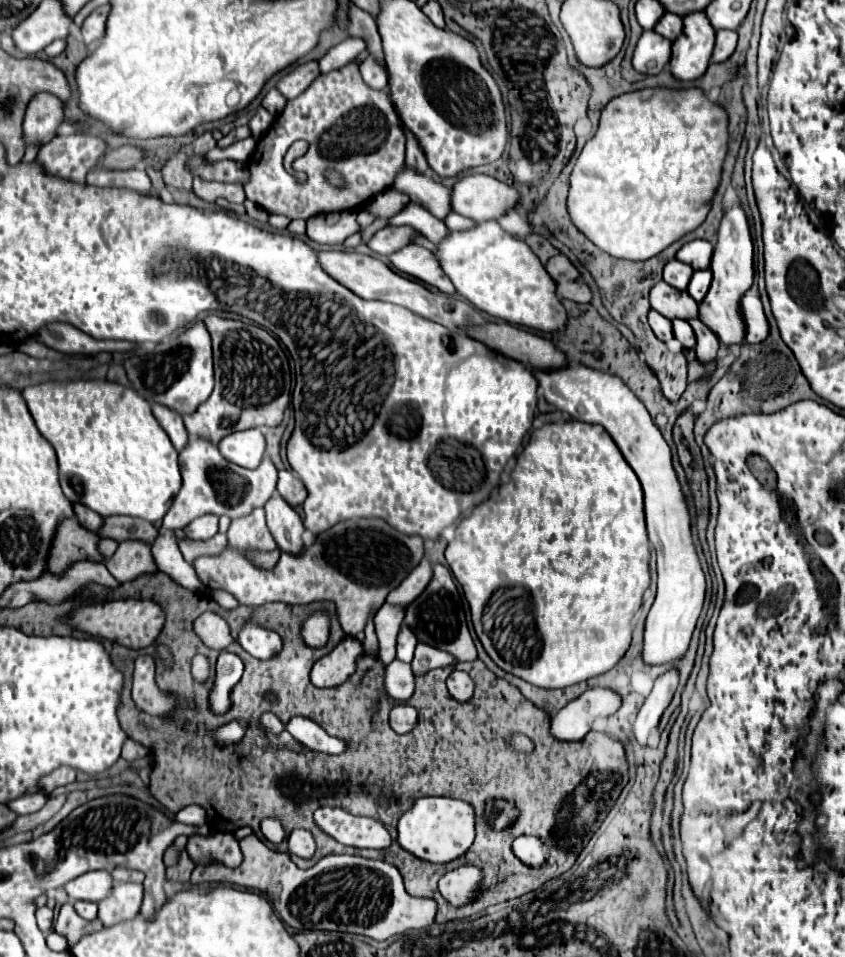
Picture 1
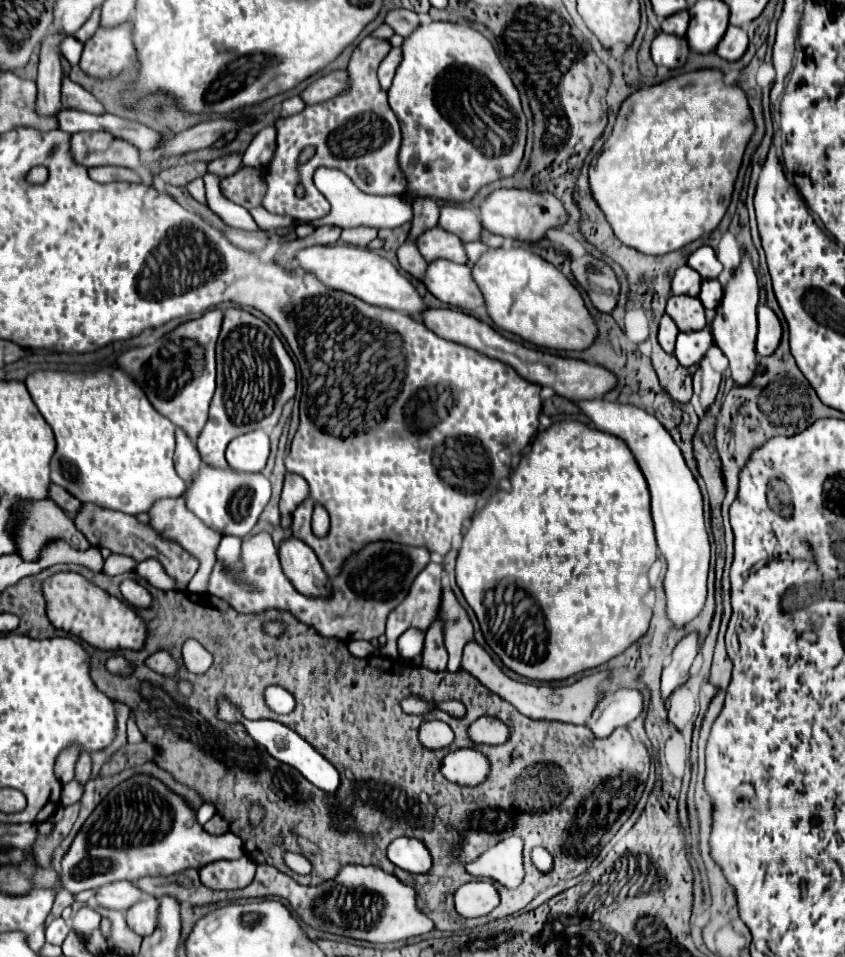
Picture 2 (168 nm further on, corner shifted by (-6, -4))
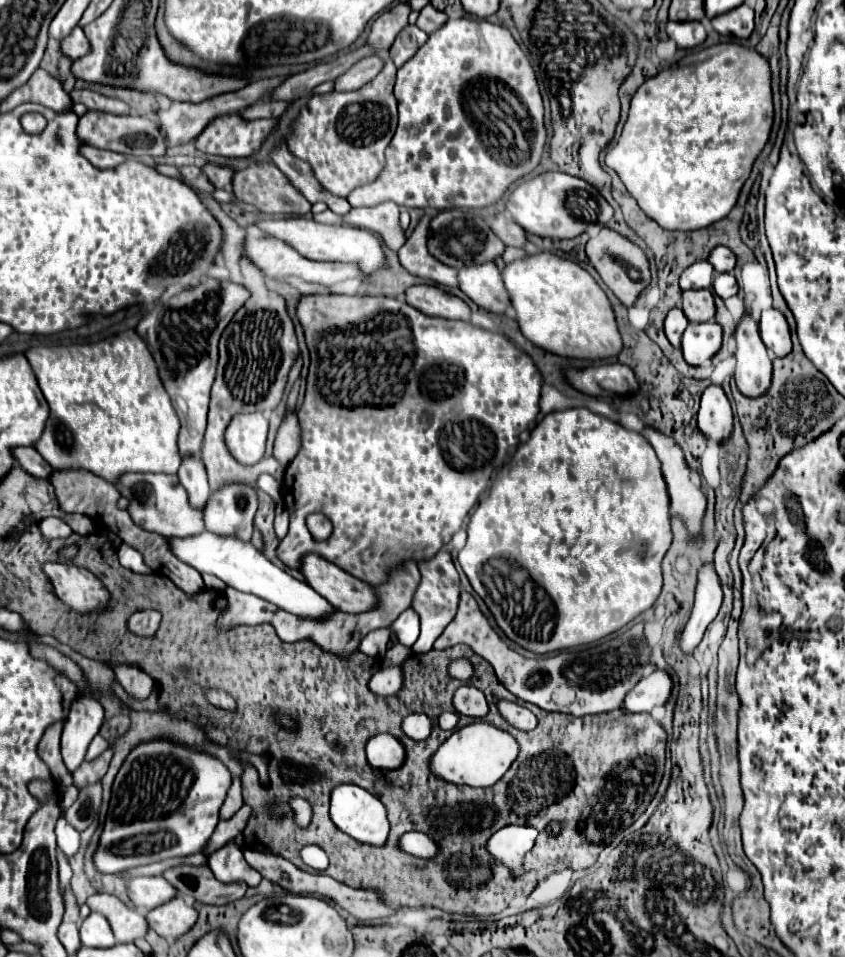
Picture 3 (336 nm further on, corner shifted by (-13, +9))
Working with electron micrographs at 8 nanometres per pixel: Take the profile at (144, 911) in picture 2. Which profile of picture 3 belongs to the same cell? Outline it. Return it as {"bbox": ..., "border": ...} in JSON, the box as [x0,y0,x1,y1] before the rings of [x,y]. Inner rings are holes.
{"bbox":[147,895,199,939],"border":[[[181,895],[171,899],[171,903],[165,903],[163,907],[157,907],[155,911],[147,913],[149,927],[161,937],[171,939],[179,939],[181,935],[189,933],[197,923],[197,917],[199,913],[195,911],[195,907],[187,907]]]}

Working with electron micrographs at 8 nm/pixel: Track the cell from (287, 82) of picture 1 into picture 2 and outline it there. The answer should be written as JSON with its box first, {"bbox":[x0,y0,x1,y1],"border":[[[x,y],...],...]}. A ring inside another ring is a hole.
{"bbox":[300,70,348,104],"border":[[[334,70],[308,84],[306,90],[300,94],[300,98],[306,104],[318,104],[328,100],[332,94],[340,94],[346,88],[346,84],[348,84],[346,70]]]}

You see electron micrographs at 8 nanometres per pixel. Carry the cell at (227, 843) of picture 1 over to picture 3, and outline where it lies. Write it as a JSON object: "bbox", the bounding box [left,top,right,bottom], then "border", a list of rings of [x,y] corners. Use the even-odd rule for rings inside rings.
{"bbox":[209,839,261,887],"border":[[[229,839],[219,851],[209,855],[209,867],[211,867],[213,875],[217,879],[221,879],[223,883],[245,881],[251,887],[255,887],[261,881],[261,875],[257,871],[253,871],[251,867],[247,867],[241,847],[235,843],[235,839]]]}

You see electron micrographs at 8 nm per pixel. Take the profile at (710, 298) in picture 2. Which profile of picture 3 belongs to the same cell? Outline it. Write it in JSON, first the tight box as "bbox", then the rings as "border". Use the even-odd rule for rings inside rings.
{"bbox":[713,273,739,299],"border":[[[721,273],[717,275],[717,279],[713,281],[713,287],[715,287],[715,293],[721,297],[721,299],[727,299],[727,297],[733,297],[737,295],[739,287],[737,287],[737,281],[731,273]]]}

